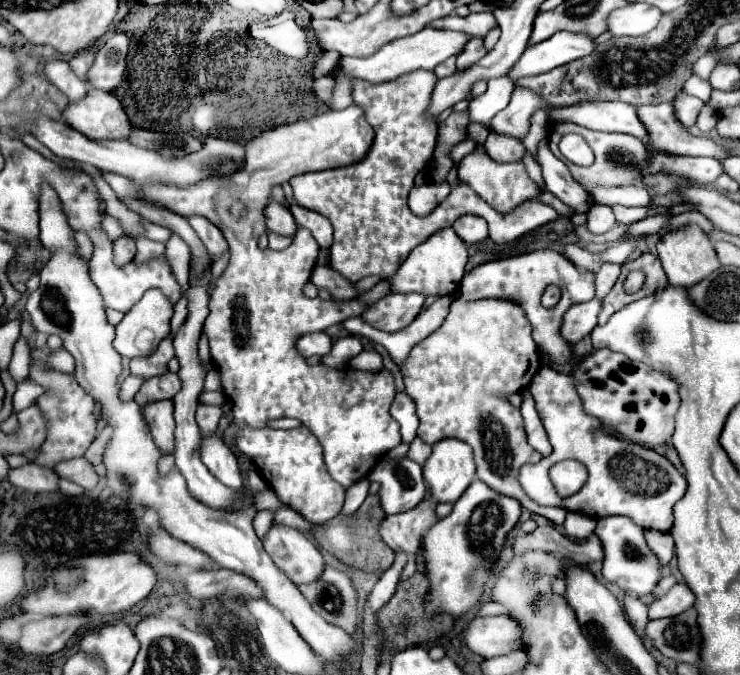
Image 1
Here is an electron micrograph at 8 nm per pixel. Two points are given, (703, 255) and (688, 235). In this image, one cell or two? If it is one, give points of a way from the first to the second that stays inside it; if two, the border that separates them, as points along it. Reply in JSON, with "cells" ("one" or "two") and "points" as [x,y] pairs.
{"cells":"one","points":[[693,245]]}

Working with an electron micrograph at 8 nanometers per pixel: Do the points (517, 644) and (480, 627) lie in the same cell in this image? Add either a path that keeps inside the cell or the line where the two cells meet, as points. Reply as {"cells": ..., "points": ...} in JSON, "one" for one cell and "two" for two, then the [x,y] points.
{"cells":"one","points":[[494,635]]}

